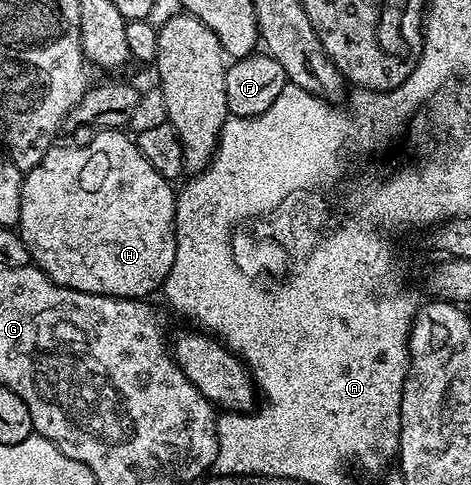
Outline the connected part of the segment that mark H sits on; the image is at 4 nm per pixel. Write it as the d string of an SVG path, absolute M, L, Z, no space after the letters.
M106 128L95 133L89 144L80 144L77 148L59 148L53 146L48 153L29 172L23 173L21 182L21 214L18 223L20 237L28 247L30 260L41 272L45 272L53 282L67 288L73 288L86 294L113 296L123 300L142 300L151 297L151 292L159 293L164 286L164 279L170 274L170 266L174 266L174 250L176 249L176 198L173 185L138 150L135 139L127 131Z

